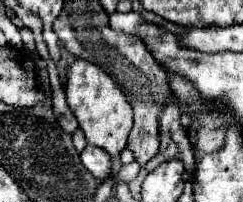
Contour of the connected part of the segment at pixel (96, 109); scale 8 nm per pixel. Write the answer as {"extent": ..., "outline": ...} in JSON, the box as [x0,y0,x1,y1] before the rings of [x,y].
{"extent":[67,60,133,158],"outline":[[[75,60],[67,72],[67,104],[77,116],[87,142],[103,148],[111,158],[117,158],[127,146],[127,138],[133,128],[133,108],[113,78],[97,70],[89,60]]]}

